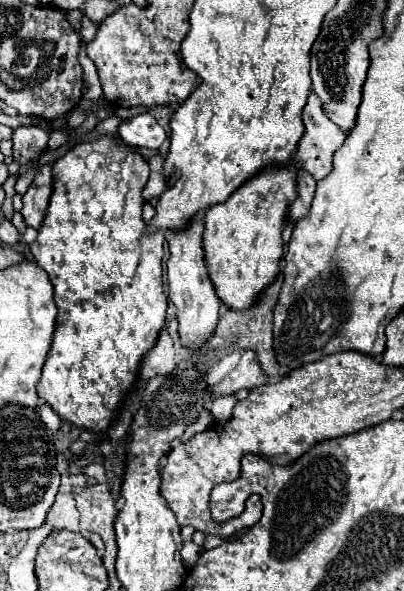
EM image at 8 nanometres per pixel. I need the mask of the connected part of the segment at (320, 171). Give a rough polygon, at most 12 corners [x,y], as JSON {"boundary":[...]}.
{"boundary":[[315,93],[293,161],[321,181],[345,131],[325,117]]}

